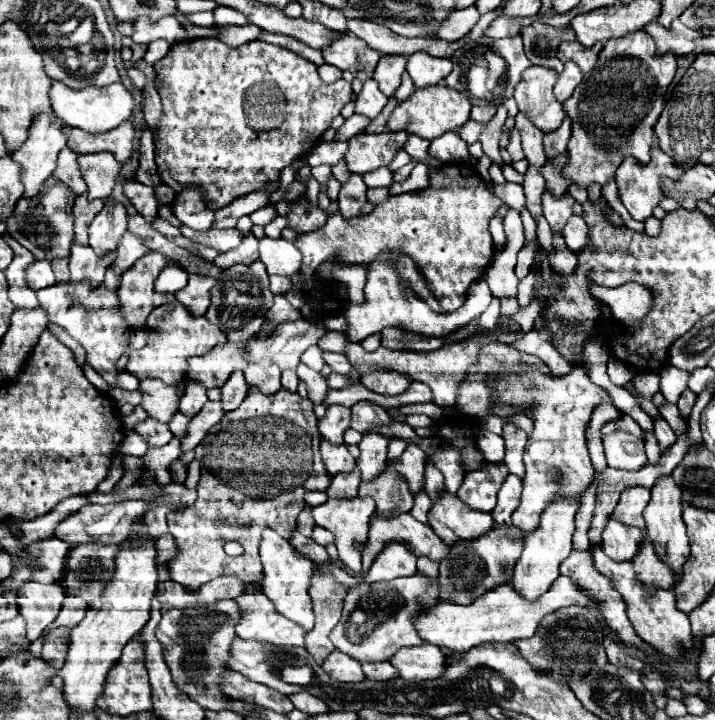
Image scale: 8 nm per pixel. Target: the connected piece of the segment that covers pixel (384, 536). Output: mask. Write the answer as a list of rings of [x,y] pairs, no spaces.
[[[375,514],[369,528],[369,542],[363,550],[363,572],[371,568],[375,554],[379,554],[379,550],[383,550],[383,546],[389,542],[399,542],[417,558],[427,556],[435,562],[441,562],[449,554],[449,548],[443,544],[443,540],[439,540],[429,526],[421,524],[411,514],[397,514],[389,520]]]

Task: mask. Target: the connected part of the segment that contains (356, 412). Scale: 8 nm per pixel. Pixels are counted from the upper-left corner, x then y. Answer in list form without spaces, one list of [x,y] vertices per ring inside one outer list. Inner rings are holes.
[[[355,404],[351,412],[351,428],[355,428],[357,432],[367,432],[373,426],[391,422],[391,416],[379,404]]]

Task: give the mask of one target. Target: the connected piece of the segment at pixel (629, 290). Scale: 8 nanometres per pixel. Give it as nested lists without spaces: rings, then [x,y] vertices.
[[[635,282],[623,284],[619,288],[601,288],[593,284],[591,294],[603,300],[611,308],[615,320],[629,330],[633,330],[651,308],[649,290]]]

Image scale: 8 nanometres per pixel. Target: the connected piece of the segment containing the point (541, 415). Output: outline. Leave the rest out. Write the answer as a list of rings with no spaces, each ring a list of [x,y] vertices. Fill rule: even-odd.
[[[527,366],[519,378],[501,374],[493,378],[489,386],[495,390],[495,396],[499,396],[501,400],[531,410],[535,416],[533,418],[535,430],[531,436],[528,436],[523,455],[527,470],[523,478],[523,496],[519,508],[513,514],[513,524],[521,530],[525,538],[525,534],[529,534],[531,530],[535,530],[535,526],[539,526],[539,514],[543,512],[543,506],[547,506],[547,502],[555,498],[555,494],[575,494],[575,498],[581,500],[583,492],[591,486],[595,478],[595,470],[587,452],[585,428],[591,420],[593,408],[597,408],[609,394],[601,386],[593,384],[583,368],[573,368],[567,376],[555,378],[555,376],[545,376],[539,370]]]

